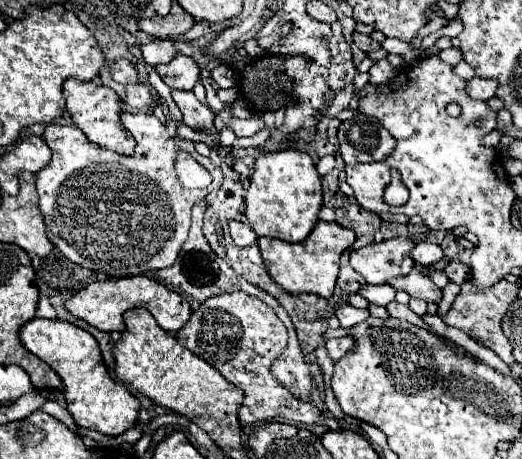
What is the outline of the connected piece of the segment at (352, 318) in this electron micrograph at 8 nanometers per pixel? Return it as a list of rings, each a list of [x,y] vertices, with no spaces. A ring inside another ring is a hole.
[[[343,305],[343,307],[335,309],[335,315],[337,315],[341,327],[353,327],[353,325],[365,321],[369,317],[369,311],[367,309],[355,309],[351,305]]]

